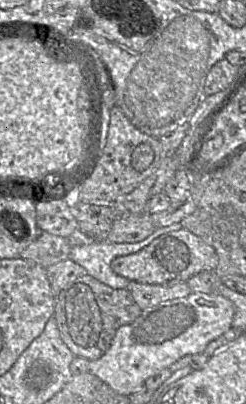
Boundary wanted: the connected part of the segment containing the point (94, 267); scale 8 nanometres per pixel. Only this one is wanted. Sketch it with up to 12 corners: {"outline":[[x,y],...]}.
{"outline":[[181,223],[156,228],[136,243],[83,241],[69,259],[114,289],[130,280],[116,274],[111,261],[136,253],[157,237],[182,229]]}

